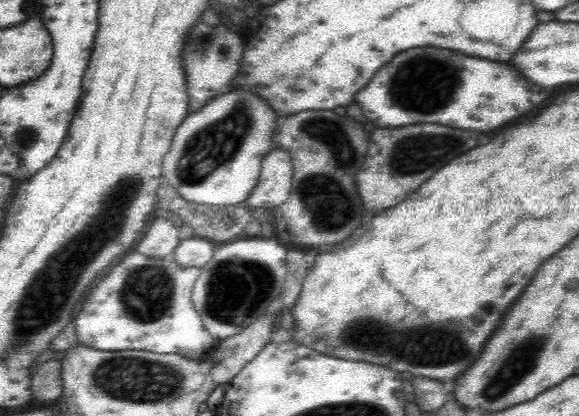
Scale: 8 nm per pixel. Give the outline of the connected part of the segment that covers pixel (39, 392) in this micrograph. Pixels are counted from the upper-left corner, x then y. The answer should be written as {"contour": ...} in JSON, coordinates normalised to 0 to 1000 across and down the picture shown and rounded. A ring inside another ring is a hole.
{"contour":[[[97,863],[76,868],[57,899],[54,935],[62,962],[105,962],[109,913],[105,911],[105,870]]]}

